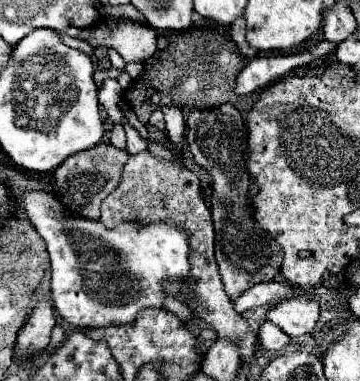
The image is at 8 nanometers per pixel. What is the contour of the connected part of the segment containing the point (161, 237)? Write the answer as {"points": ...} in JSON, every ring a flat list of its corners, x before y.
{"points":[[50,192,24,194,18,210,32,220,48,246,52,262,50,298,58,314,72,326,84,330,134,322,134,316,144,308,164,308,178,314,182,322,194,318,186,302,176,300,158,286,184,282,188,276,190,246,184,230,168,224,142,226,130,222,108,230,96,220,66,214]]}

